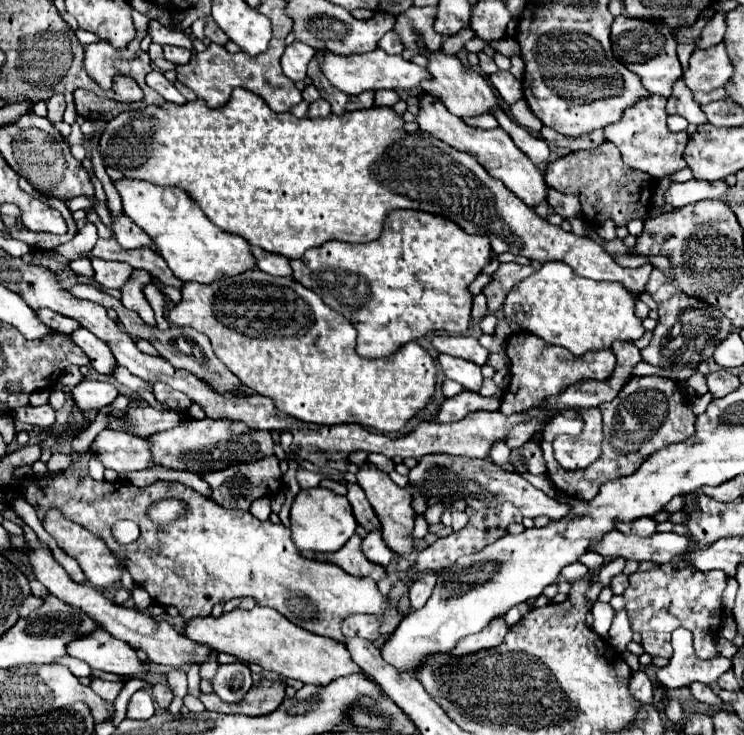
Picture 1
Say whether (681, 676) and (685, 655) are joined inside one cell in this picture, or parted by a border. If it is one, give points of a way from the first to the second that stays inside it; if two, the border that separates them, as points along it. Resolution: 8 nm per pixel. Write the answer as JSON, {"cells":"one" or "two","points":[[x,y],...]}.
{"cells":"one","points":[[676,664]]}

